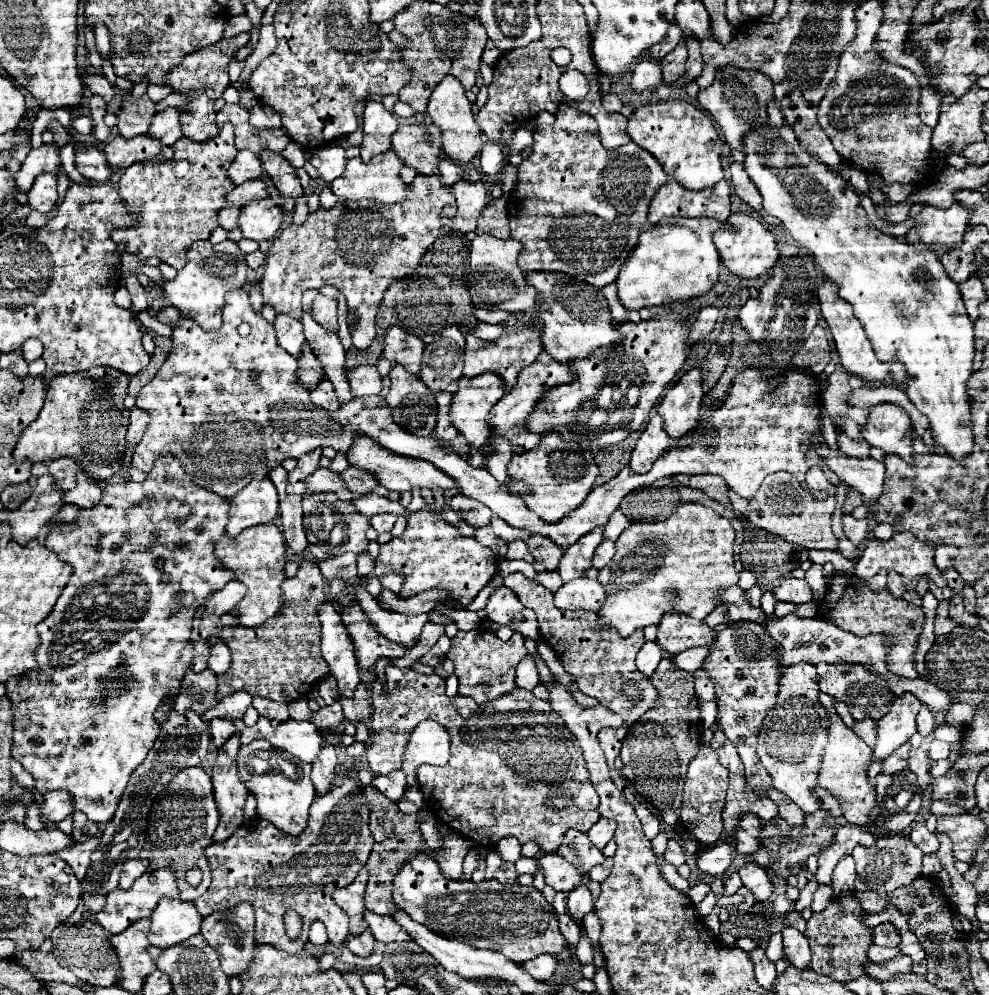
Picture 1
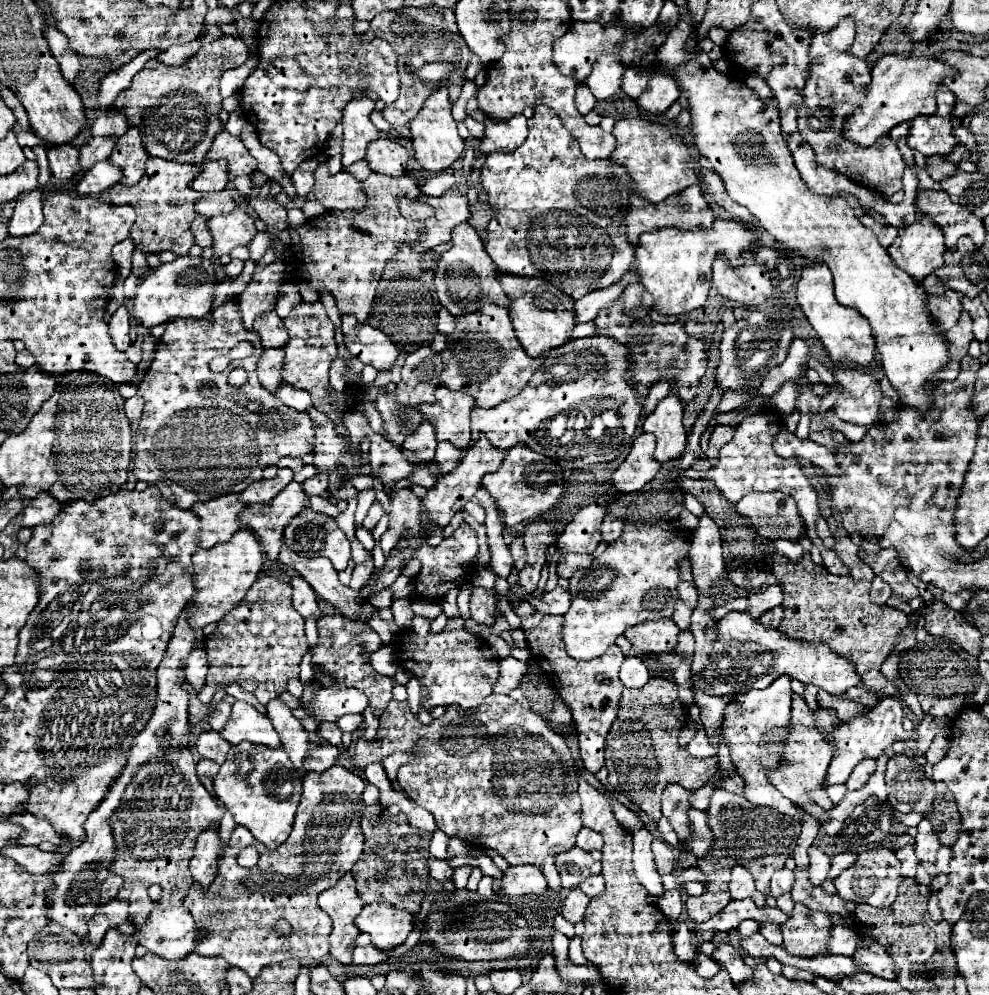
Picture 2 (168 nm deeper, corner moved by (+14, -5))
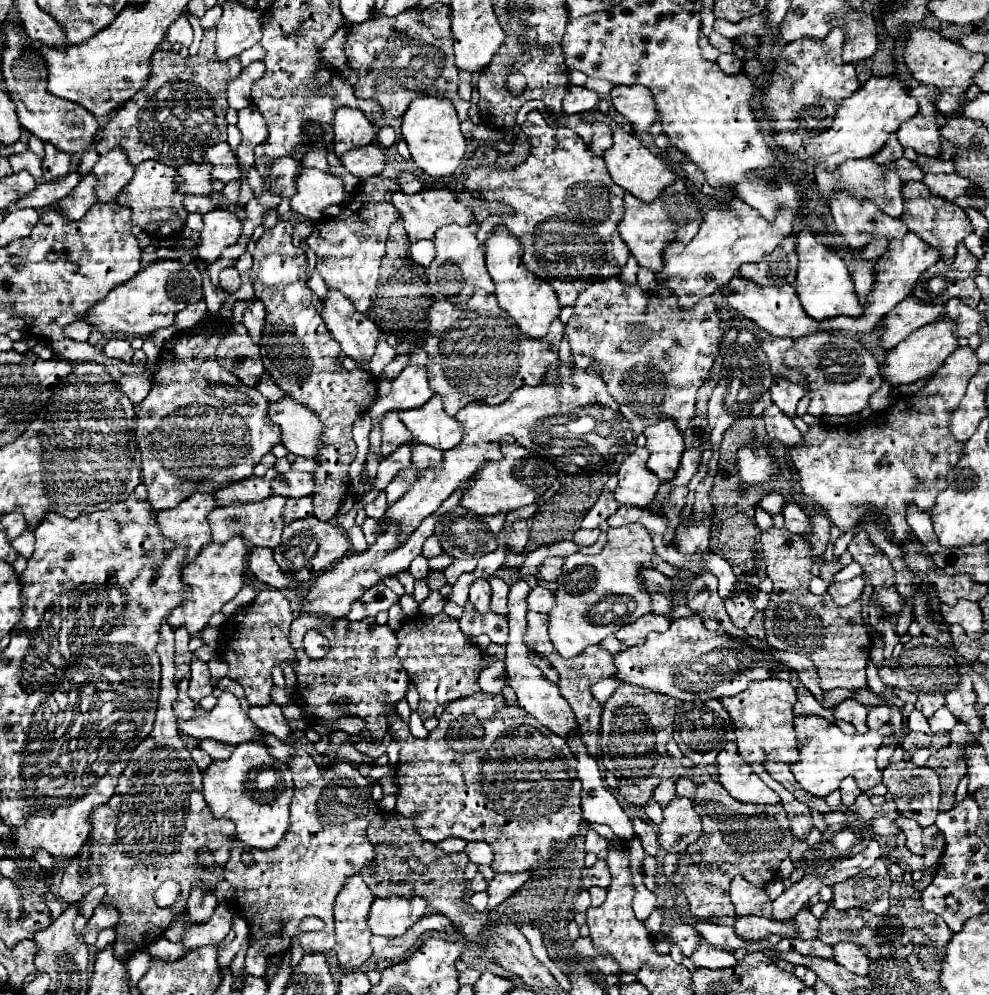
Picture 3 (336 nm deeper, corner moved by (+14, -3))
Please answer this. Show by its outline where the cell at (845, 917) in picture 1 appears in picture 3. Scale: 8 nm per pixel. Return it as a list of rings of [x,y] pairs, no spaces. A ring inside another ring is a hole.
[[[741,916],[737,918],[733,930],[737,932],[739,938],[745,938],[745,940],[763,940],[769,934],[779,934],[783,938],[795,938],[795,928],[791,920],[779,922],[779,920],[759,918],[759,916]]]

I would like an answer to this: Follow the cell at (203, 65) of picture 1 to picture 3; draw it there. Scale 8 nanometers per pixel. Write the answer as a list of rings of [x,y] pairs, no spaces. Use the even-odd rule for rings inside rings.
[[[157,50],[151,58],[151,78],[143,90],[143,100],[137,112],[129,114],[129,102],[123,104],[103,130],[103,138],[93,144],[93,150],[85,150],[77,172],[89,174],[95,162],[109,150],[121,146],[133,166],[143,160],[157,160],[165,166],[179,168],[185,162],[203,162],[205,150],[227,138],[227,84],[241,72],[237,58],[225,62],[215,60],[213,52],[199,52],[197,56],[181,58],[177,52]]]

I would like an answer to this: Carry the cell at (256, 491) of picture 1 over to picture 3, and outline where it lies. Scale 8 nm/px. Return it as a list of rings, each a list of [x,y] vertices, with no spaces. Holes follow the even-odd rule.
[[[193,494],[189,500],[175,508],[157,512],[157,526],[165,540],[177,546],[187,546],[187,558],[197,558],[199,550],[211,542],[211,530],[207,514],[217,506],[211,494]]]

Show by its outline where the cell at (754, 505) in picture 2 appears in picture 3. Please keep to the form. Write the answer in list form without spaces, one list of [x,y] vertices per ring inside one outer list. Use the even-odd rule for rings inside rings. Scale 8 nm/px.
[[[771,492],[771,494],[767,494],[767,496],[763,496],[761,498],[761,506],[769,512],[769,514],[779,514],[781,512],[781,506],[783,506],[783,502],[785,502],[785,498],[781,496],[781,494],[777,494],[777,492]]]

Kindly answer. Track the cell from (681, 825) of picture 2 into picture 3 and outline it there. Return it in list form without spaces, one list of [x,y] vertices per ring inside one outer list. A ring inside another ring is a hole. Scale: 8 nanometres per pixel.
[[[661,780],[653,792],[653,798],[657,800],[657,804],[661,808],[665,808],[669,804],[669,800],[675,798],[675,782],[673,780]]]

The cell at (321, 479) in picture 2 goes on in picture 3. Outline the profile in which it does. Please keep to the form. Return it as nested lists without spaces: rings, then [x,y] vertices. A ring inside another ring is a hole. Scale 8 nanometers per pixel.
[[[289,470],[285,474],[281,474],[281,478],[277,478],[277,482],[273,482],[273,496],[285,496],[285,498],[303,498],[303,496],[311,496],[313,494],[313,474],[307,472],[297,472],[297,470]]]

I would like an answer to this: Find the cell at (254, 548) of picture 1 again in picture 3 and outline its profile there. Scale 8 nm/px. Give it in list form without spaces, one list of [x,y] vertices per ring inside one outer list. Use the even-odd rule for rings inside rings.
[[[231,538],[225,544],[209,542],[205,550],[187,566],[183,566],[183,582],[189,588],[189,598],[181,602],[167,618],[167,624],[175,628],[185,628],[191,636],[199,636],[199,632],[207,626],[211,614],[219,612],[225,602],[233,600],[243,586],[243,572],[247,564],[247,546],[243,538]]]

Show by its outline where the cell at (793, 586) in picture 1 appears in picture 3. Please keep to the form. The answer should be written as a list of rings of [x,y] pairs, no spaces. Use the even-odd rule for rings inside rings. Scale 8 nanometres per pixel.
[[[747,592],[747,594],[741,594],[737,598],[731,598],[731,600],[725,600],[725,608],[727,608],[727,614],[731,616],[733,624],[737,628],[745,628],[751,620],[751,616],[759,610],[763,610],[769,602],[769,594],[765,592]]]

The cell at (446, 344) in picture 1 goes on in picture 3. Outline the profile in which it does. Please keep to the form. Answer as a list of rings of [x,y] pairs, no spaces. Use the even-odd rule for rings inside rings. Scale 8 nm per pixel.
[[[405,366],[397,380],[393,380],[391,392],[387,396],[377,397],[368,408],[371,418],[385,414],[387,410],[407,410],[419,408],[433,396],[433,390],[427,382],[425,366]]]

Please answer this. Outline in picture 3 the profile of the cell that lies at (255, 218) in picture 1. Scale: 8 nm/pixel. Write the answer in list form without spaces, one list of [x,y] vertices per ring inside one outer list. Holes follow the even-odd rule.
[[[211,210],[203,216],[197,254],[203,262],[213,264],[223,248],[235,244],[241,234],[241,220],[225,210]]]

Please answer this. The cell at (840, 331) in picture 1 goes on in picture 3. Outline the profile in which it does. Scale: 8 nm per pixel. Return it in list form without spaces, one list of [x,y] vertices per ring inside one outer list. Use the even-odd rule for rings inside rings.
[[[801,230],[797,234],[795,250],[799,256],[799,272],[797,272],[797,280],[795,280],[795,290],[797,290],[801,306],[805,308],[805,312],[811,318],[825,320],[825,318],[835,318],[841,314],[859,316],[863,312],[863,306],[859,304],[859,300],[855,296],[851,274],[849,274],[845,262],[837,256],[837,252],[831,246],[825,246],[809,230]]]

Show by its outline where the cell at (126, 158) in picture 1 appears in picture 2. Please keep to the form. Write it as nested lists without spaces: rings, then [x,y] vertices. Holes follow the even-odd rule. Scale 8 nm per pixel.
[[[109,160],[97,162],[85,176],[83,180],[77,184],[77,192],[81,196],[87,194],[99,194],[103,190],[107,190],[109,186],[113,186],[115,182],[121,180],[121,170],[113,164],[109,164]]]

